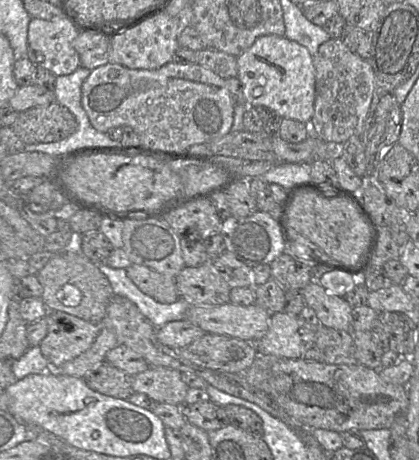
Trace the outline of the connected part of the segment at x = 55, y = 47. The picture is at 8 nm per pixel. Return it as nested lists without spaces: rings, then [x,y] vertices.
[[[60,16],[52,20],[31,18],[27,33],[28,58],[56,77],[71,74],[81,66],[72,46],[78,34],[74,26]]]

